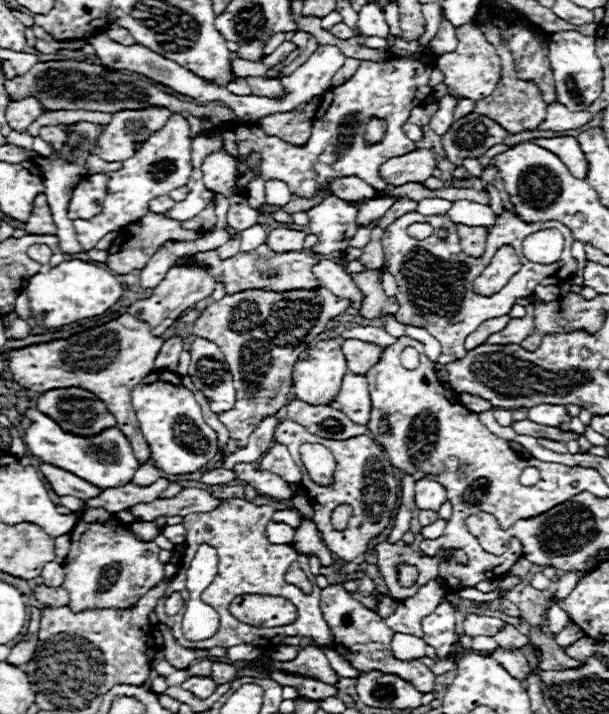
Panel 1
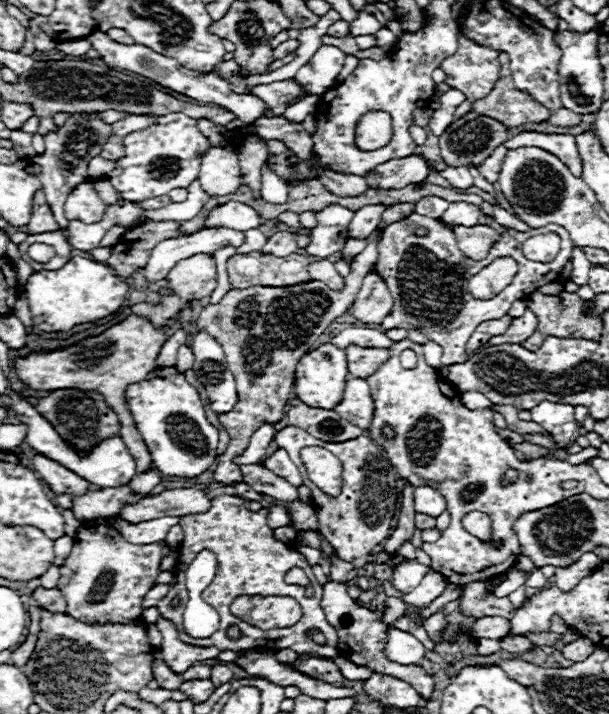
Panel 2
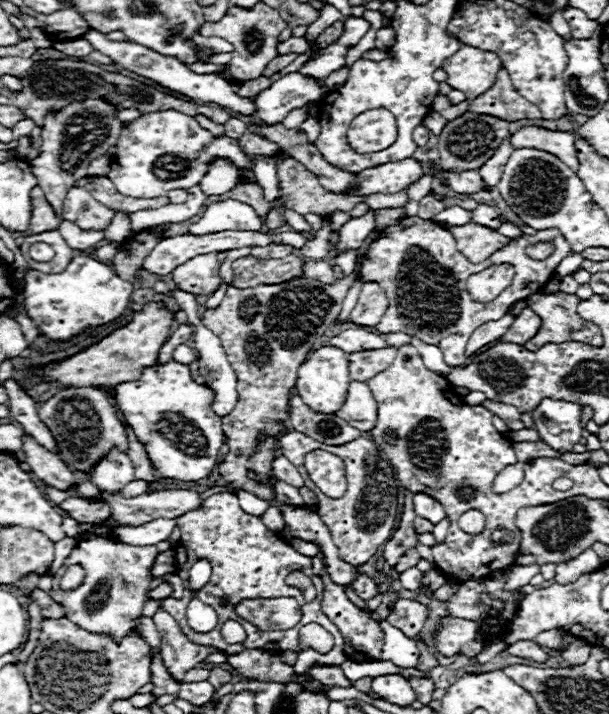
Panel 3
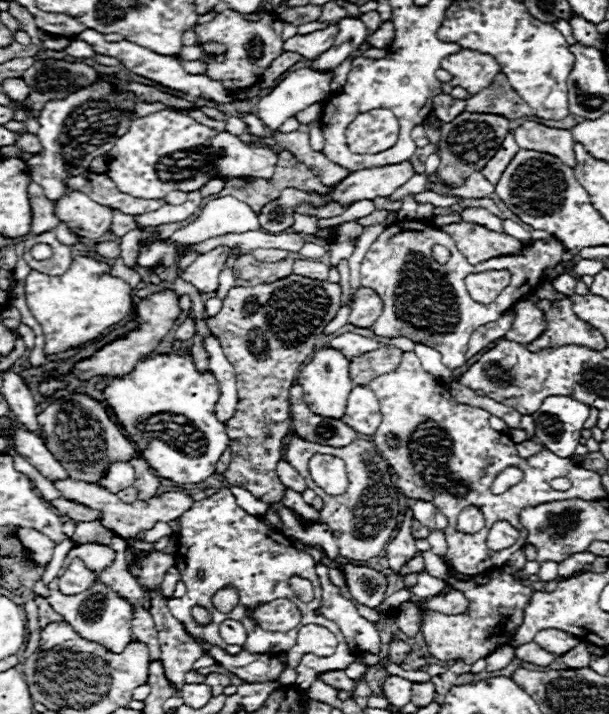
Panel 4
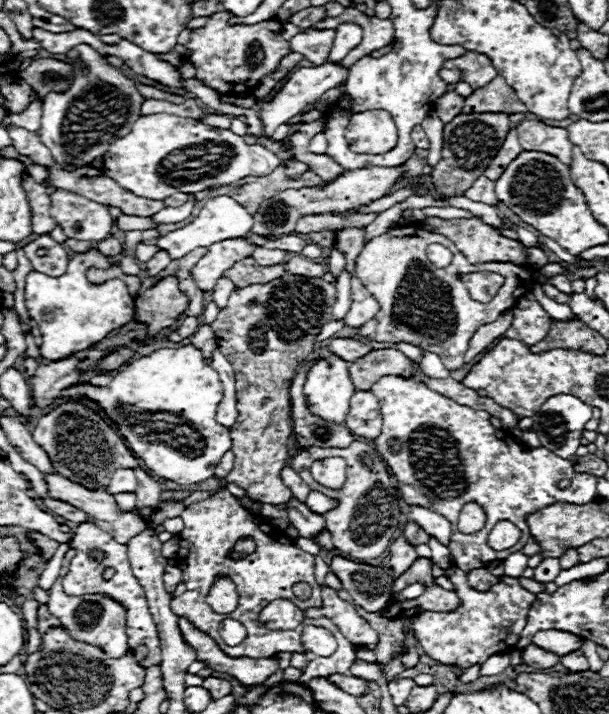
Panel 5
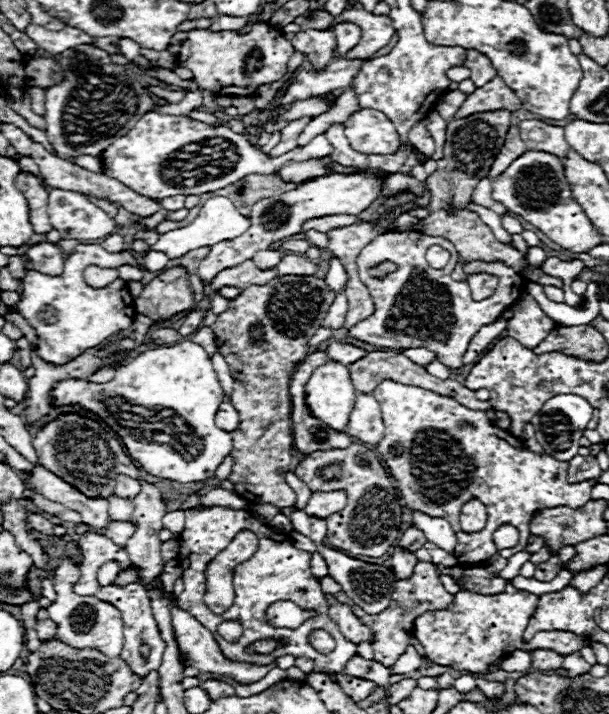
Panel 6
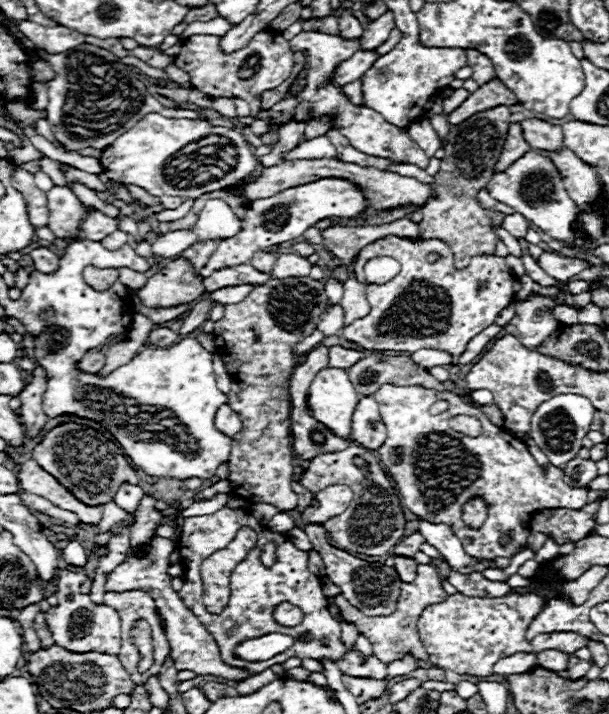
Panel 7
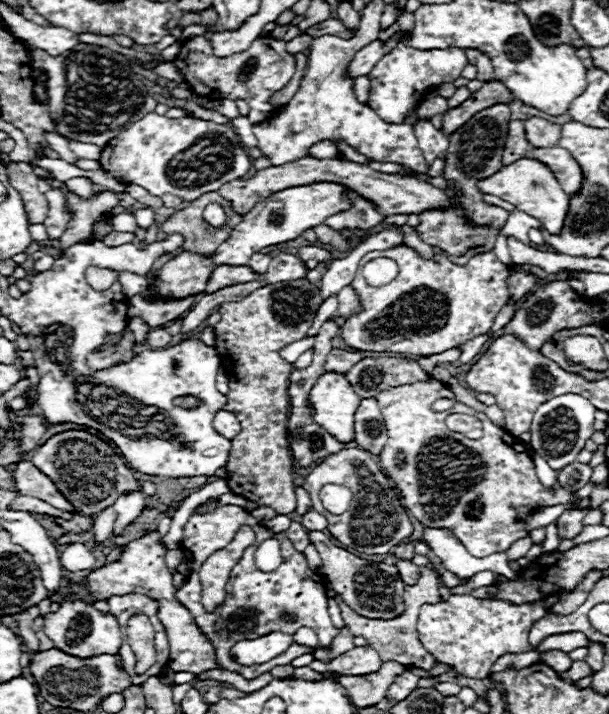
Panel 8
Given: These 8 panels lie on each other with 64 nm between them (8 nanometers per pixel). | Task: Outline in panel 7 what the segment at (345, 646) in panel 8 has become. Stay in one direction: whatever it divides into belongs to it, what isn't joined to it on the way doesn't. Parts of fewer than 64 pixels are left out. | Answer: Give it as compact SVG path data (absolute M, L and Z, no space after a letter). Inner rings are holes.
M342 620L340 624L342 624L342 636L340 636L340 638L342 638L342 644L348 646L348 648L354 648L356 638L360 636L358 630L356 630L356 626L354 626L354 624L348 624L348 622L344 622L344 620Z

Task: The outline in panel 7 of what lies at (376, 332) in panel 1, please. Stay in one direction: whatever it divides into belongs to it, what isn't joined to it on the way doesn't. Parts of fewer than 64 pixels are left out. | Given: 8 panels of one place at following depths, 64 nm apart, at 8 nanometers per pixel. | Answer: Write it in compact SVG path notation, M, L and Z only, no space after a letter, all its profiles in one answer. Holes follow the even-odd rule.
M332 346L330 354L328 354L328 366L330 368L344 368L344 370L348 370L352 364L356 364L358 360L362 360L364 357L364 353L358 352L358 350Z

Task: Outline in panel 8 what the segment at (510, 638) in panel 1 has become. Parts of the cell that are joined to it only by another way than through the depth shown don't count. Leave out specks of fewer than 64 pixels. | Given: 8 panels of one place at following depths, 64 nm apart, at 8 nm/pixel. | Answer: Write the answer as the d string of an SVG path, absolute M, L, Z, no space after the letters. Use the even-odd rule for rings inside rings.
M550 650L550 652L542 652L540 660L544 664L550 664L550 668L556 668L556 672L566 672L572 666L572 660L566 652L560 650Z

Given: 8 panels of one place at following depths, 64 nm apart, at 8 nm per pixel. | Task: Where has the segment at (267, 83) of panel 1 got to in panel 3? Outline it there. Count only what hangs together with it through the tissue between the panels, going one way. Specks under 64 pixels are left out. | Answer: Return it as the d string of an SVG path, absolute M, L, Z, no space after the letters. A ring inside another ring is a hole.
M292 72L256 96L256 120L278 124L288 116L288 112L320 100L326 92L328 88L320 86L318 80L312 80L300 72Z

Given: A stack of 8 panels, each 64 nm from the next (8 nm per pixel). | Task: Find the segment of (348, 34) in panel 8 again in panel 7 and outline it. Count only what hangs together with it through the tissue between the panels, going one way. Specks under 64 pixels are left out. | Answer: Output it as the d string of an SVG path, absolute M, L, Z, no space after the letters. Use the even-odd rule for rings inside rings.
M328 16L328 18L312 18L312 20L300 20L304 31L332 32L334 36L338 36L338 18L336 16Z

